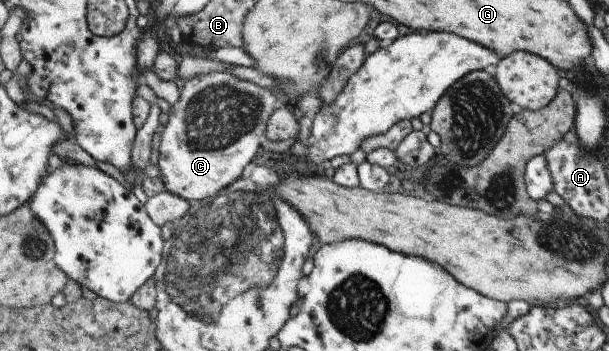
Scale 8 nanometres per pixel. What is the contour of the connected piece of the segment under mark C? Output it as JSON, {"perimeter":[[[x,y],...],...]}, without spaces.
{"perimeter":[[[227,71],[200,74],[182,82],[181,86],[180,99],[170,107],[169,120],[161,130],[159,159],[154,172],[164,180],[168,191],[190,203],[214,199],[240,177],[248,161],[253,161],[264,137],[268,115],[274,109],[274,95],[270,89],[239,80]]]}

